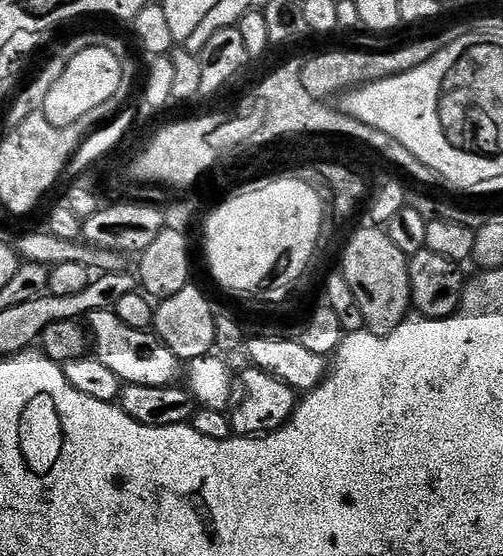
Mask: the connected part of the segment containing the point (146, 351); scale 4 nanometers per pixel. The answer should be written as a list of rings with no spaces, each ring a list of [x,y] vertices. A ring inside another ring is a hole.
[[[113,309],[87,315],[84,323],[88,328],[93,358],[98,359],[105,368],[112,369],[123,384],[173,387],[179,382],[184,371],[183,360],[178,359],[153,330],[141,331],[132,329],[132,325],[124,325]]]

